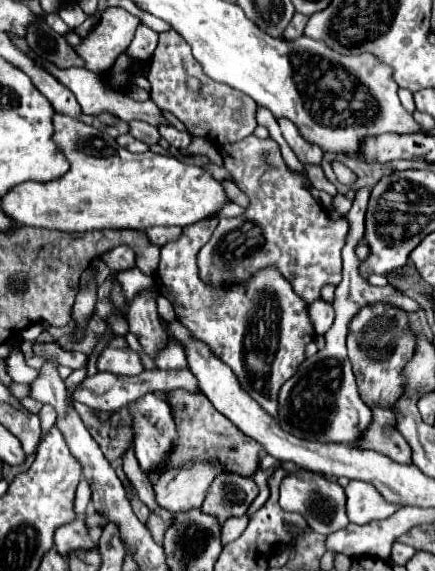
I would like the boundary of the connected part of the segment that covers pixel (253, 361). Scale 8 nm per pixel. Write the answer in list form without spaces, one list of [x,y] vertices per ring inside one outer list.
[[[210,217],[208,221],[200,221],[200,225],[190,225],[188,229],[182,229],[182,235],[176,241],[168,241],[160,247],[160,263],[154,273],[154,281],[158,283],[160,294],[172,303],[176,317],[182,325],[186,325],[200,341],[208,341],[212,345],[212,351],[234,371],[238,377],[242,389],[272,417],[278,415],[278,391],[280,387],[294,377],[300,363],[306,355],[306,345],[314,339],[314,327],[308,319],[308,305],[292,293],[292,285],[276,273],[276,269],[264,269],[248,281],[248,285],[236,287],[236,289],[212,289],[210,285],[204,285],[198,277],[196,267],[196,253],[202,249],[204,243],[212,237],[214,229],[218,225],[218,217]]]

